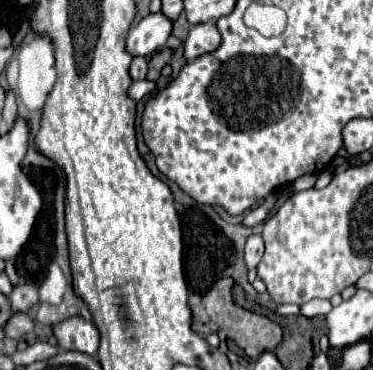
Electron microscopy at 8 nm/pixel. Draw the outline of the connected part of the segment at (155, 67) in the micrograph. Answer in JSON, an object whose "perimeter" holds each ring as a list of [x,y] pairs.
{"perimeter":[[[165,47],[165,49],[159,49],[157,53],[153,53],[151,61],[149,61],[149,73],[147,73],[147,79],[151,81],[157,81],[159,75],[161,75],[161,69],[171,63],[171,57],[173,57],[173,49]]]}

